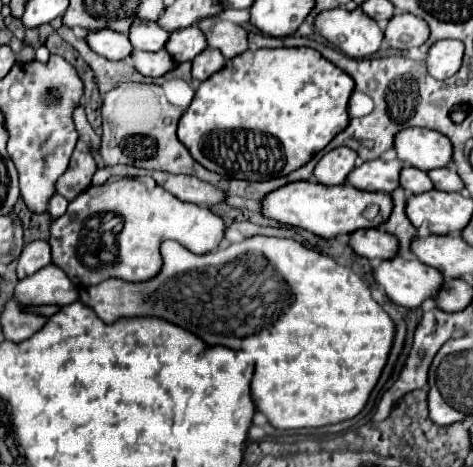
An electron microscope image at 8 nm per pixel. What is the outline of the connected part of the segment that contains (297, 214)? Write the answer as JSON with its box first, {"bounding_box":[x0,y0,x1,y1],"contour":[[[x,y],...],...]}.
{"bounding_box":[263,181,393,239],"contour":[[[315,181],[289,183],[263,199],[263,215],[279,223],[307,229],[319,237],[333,239],[337,235],[351,235],[359,229],[379,227],[389,219],[393,211],[391,193],[369,193],[345,183],[339,187],[327,187]]]}

